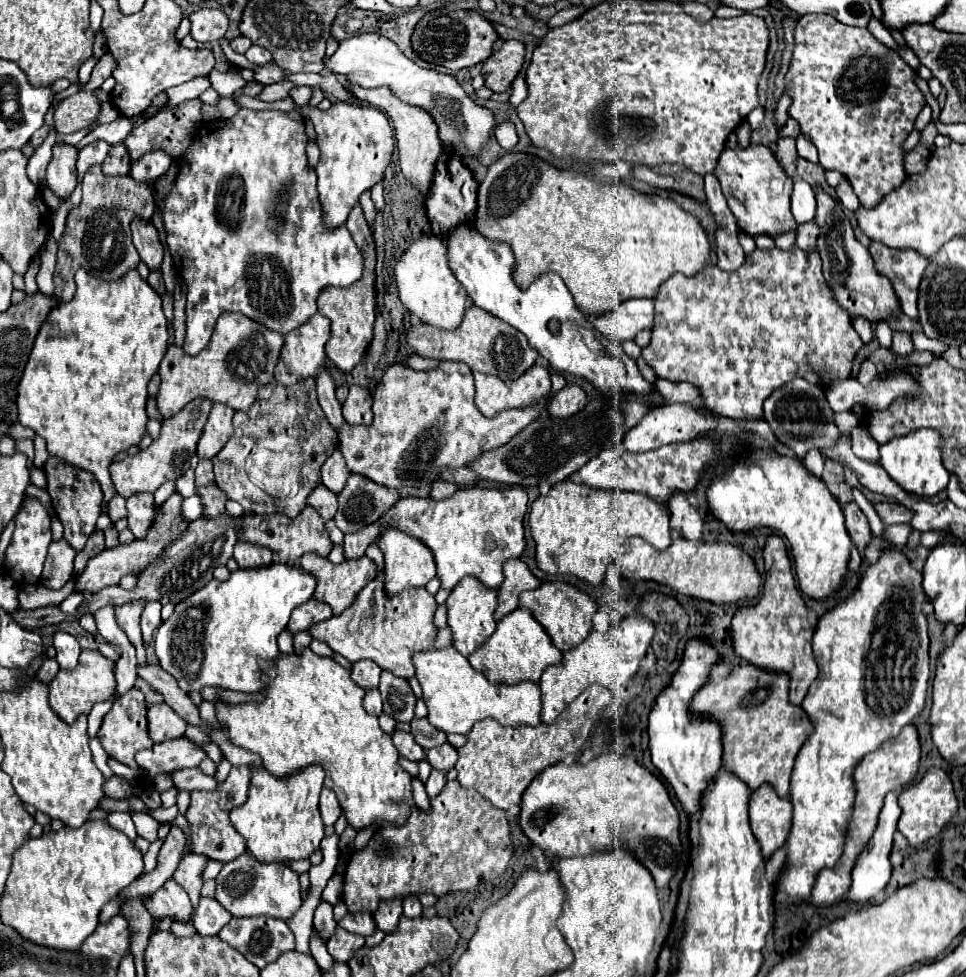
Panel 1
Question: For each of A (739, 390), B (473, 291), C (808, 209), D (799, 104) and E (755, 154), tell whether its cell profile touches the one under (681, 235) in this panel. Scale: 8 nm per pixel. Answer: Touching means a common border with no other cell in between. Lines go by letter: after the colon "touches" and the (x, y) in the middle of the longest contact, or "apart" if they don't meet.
A: touches (679, 272)
B: touches (516, 264)
C: apart
D: apart
E: apart

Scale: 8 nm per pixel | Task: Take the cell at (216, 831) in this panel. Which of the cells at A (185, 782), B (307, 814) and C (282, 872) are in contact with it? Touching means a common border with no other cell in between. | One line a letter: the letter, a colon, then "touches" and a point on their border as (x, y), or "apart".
A: touches (205, 790)
B: touches (237, 806)
C: touches (236, 857)

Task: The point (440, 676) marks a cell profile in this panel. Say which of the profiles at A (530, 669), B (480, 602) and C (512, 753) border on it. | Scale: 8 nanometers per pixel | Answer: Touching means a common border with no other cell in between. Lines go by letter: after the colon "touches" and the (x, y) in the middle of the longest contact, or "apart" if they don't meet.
A: touches (498, 682)
B: touches (460, 652)
C: touches (502, 724)

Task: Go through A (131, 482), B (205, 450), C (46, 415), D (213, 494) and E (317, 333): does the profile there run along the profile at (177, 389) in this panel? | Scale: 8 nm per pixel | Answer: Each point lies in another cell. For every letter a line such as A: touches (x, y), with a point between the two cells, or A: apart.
A: touches (189, 402)
B: touches (226, 404)
C: touches (161, 360)
D: apart
E: touches (279, 356)

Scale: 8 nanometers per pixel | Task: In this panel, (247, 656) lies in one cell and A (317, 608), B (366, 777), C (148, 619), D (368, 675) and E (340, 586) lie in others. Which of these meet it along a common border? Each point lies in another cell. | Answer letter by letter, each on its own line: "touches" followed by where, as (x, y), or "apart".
A: touches (295, 608)
B: touches (263, 686)
C: touches (155, 631)
D: apart
E: touches (312, 574)

